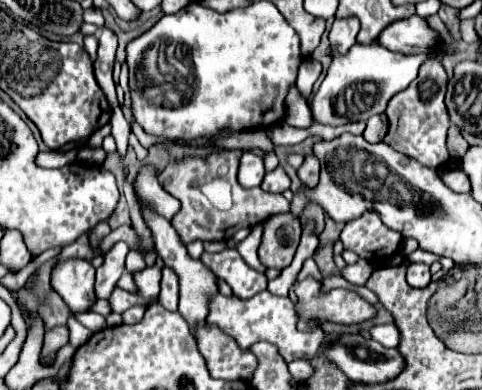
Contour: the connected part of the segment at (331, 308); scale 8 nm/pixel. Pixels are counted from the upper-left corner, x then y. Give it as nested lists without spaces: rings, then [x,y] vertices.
[[[306,278],[300,284],[296,284],[294,288],[296,292],[296,310],[298,310],[299,321],[297,328],[301,331],[309,331],[315,325],[320,328],[324,322],[336,322],[336,324],[360,324],[364,320],[370,320],[376,316],[376,306],[372,306],[370,302],[366,302],[360,294],[356,294],[354,290],[346,290],[346,288],[338,288],[338,290],[330,290],[330,292],[322,292],[322,282],[314,280],[314,278]]]

